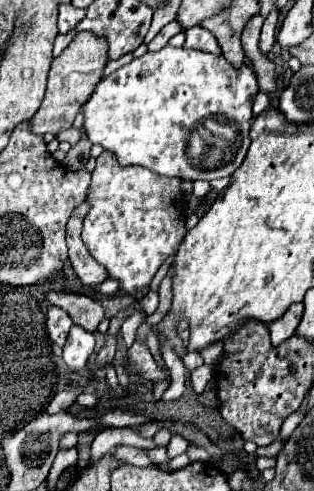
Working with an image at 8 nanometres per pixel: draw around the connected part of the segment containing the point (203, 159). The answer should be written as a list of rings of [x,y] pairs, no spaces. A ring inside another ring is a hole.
[[[165,46],[161,48],[159,52],[145,52],[141,58],[133,58],[131,64],[115,70],[113,74],[109,74],[107,78],[103,78],[91,98],[87,100],[85,104],[85,122],[83,122],[83,128],[89,136],[89,140],[93,144],[101,144],[105,150],[111,150],[115,152],[117,160],[121,166],[145,166],[157,174],[163,174],[163,176],[179,176],[183,180],[215,180],[215,178],[225,178],[225,176],[231,176],[237,166],[243,162],[245,154],[247,154],[247,148],[249,148],[249,128],[251,128],[251,122],[253,122],[253,112],[251,112],[251,106],[253,106],[253,100],[257,96],[259,88],[257,88],[257,78],[253,74],[253,70],[243,64],[241,70],[235,70],[231,66],[231,62],[227,62],[223,56],[215,56],[215,54],[207,54],[207,52],[199,52],[199,50],[187,50],[187,48],[173,48],[173,46]],[[203,128],[213,136],[211,138],[211,148],[207,154],[203,154],[203,148],[205,148],[205,142],[203,142]]]

